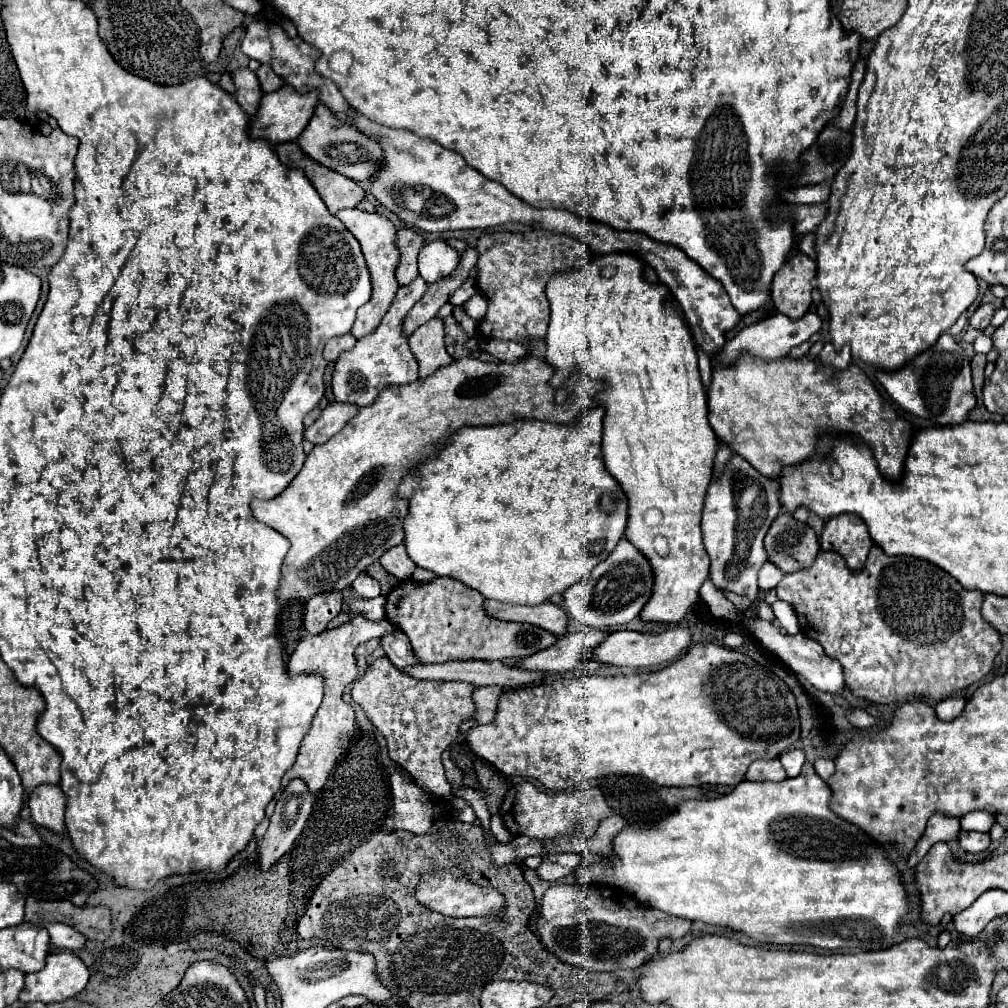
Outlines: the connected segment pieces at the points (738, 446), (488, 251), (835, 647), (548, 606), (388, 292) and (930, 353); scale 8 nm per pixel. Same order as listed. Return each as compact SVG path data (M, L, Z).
M744 357L736 361L732 367L716 367L712 373L712 383L708 389L708 411L710 425L718 439L728 443L732 451L742 455L754 469L758 469L768 479L782 477L784 467L800 465L810 461L816 455L820 433L846 433L864 441L878 463L878 469L884 479L900 481L904 475L904 461L910 449L910 441L914 435L912 425L896 413L896 409L880 397L868 375L858 367L850 365L844 373L830 371L830 367L818 369L816 361L808 361L806 357L798 361L790 361L786 357L764 363L752 357Z
M536 229L482 235L476 249L480 253L476 265L480 269L478 289L488 297L488 313L478 323L478 331L484 337L510 339L518 343L546 335L550 305L544 295L544 283L550 279L550 275L564 269L580 269L590 261L586 245L578 239Z
M872 545L862 571L848 569L838 553L822 551L812 567L784 575L776 593L778 599L794 607L802 633L816 639L832 659L842 663L852 695L872 703L890 705L910 699L948 699L988 675L994 657L1002 649L1000 633L980 615L984 599L980 591L966 591L952 575L928 561L906 555L890 557L878 545Z
M486 599L484 611L492 619L514 621L514 623L530 623L530 625L542 627L554 635L566 633L566 613L550 601L544 601L544 603L534 605L534 607L522 607L522 605L502 605L502 603Z
M344 209L336 217L358 239L358 243L362 247L362 253L364 253L364 259L366 259L366 265L368 265L368 271L370 271L370 279L372 279L372 297L370 297L370 301L366 305L360 307L358 317L356 317L356 321L352 325L352 331L350 331L356 339L360 339L360 337L372 333L380 325L380 321L386 315L396 291L400 289L400 285L396 281L396 265L400 263L400 251L396 247L398 229L384 215L368 213L368 211L360 211L360 209Z
M944 333L928 351L920 353L912 363L894 373L876 371L878 381L890 393L890 397L908 413L928 419L940 427L960 425L968 419L968 413L976 407L976 395L972 389L970 361L964 349L952 335Z

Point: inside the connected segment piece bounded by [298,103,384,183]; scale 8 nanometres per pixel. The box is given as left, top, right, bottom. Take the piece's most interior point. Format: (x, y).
(335, 143)

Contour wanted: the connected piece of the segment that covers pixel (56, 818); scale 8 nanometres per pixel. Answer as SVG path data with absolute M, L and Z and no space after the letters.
M38 785L30 793L28 807L34 823L48 827L56 833L64 831L66 793L60 789L60 785Z

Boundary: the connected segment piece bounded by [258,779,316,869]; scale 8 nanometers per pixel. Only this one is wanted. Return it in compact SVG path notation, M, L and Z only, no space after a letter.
M292 779L286 789L282 791L282 797L284 801L278 801L276 803L276 809L274 809L274 815L270 817L270 825L268 825L268 831L260 843L260 849L258 849L258 863L268 869L272 863L276 863L290 847L292 843L296 841L296 837L302 833L310 813L312 813L312 805L316 801L316 795L308 789L308 785L302 781L302 779Z

